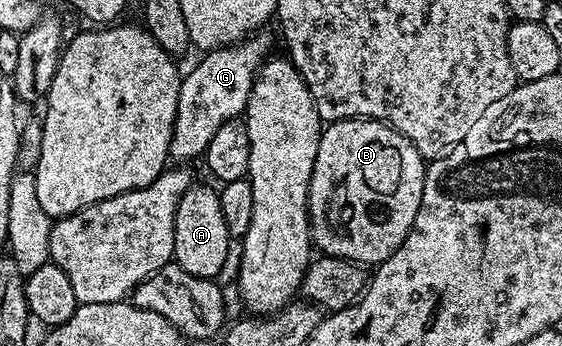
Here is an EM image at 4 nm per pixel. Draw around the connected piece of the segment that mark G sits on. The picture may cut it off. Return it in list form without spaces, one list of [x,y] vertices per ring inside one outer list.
[[[252,34],[238,44],[231,44],[227,48],[215,48],[212,52],[206,53],[195,64],[191,73],[184,75],[179,81],[179,97],[177,98],[177,114],[173,126],[173,138],[169,142],[169,157],[176,165],[183,166],[187,160],[195,160],[206,153],[209,142],[213,142],[213,134],[217,129],[225,126],[225,122],[242,117],[247,111],[249,94],[253,90],[255,75],[264,60],[272,55],[271,40],[264,34]]]

